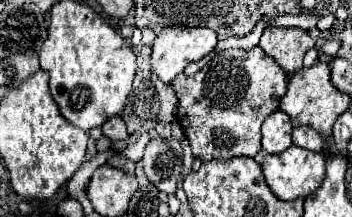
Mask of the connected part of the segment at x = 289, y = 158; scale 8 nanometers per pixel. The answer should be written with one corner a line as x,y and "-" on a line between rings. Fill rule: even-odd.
292,145
282,153
266,155
262,175
278,199
304,199
320,187
324,179
324,161
322,153

